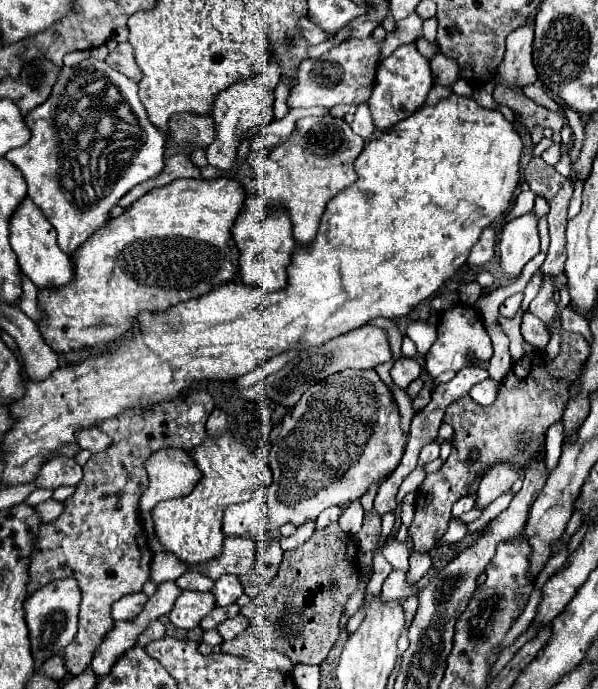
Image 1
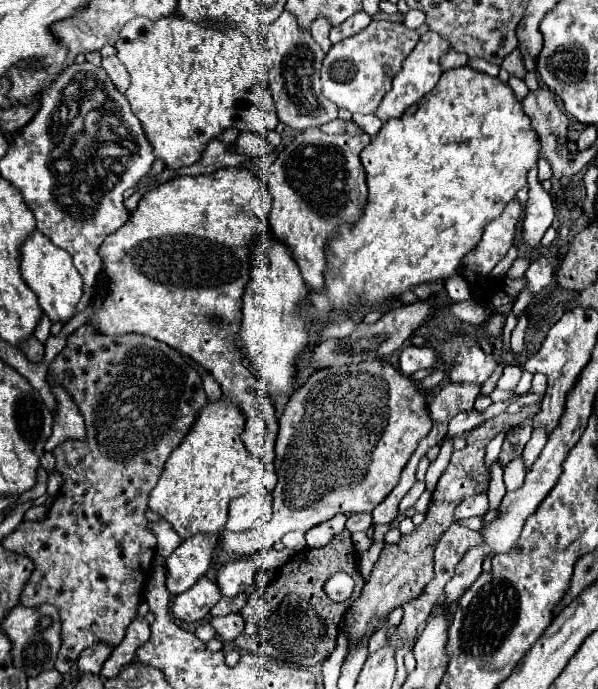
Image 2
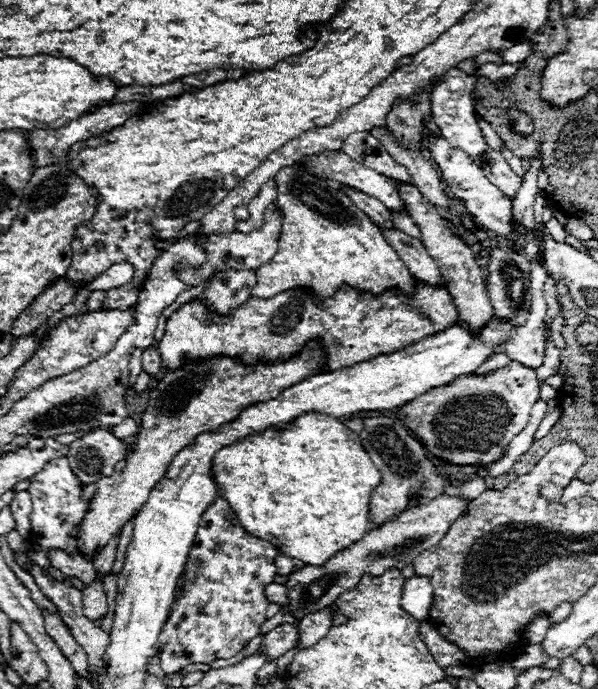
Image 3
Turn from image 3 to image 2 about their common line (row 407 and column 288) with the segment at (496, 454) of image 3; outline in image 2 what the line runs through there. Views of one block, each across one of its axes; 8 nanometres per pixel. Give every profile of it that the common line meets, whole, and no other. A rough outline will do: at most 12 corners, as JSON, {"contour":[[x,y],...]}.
{"contour":[[388,360],[316,370],[276,440],[274,518],[270,550],[372,512],[432,430]]}

